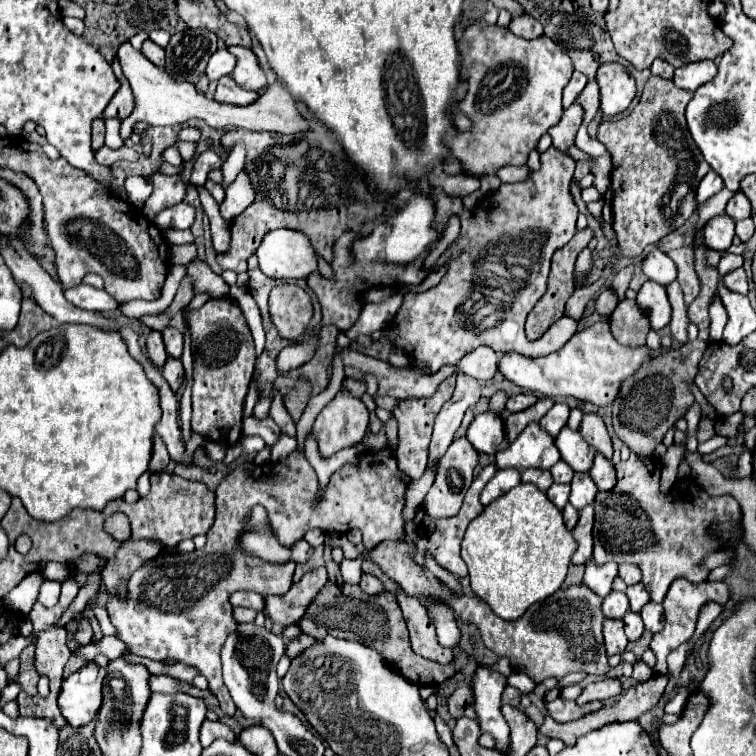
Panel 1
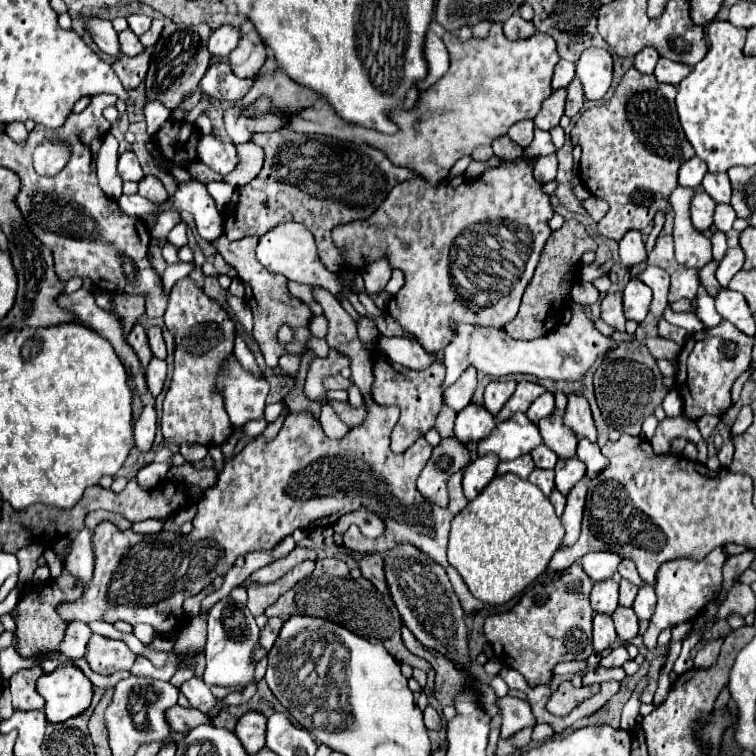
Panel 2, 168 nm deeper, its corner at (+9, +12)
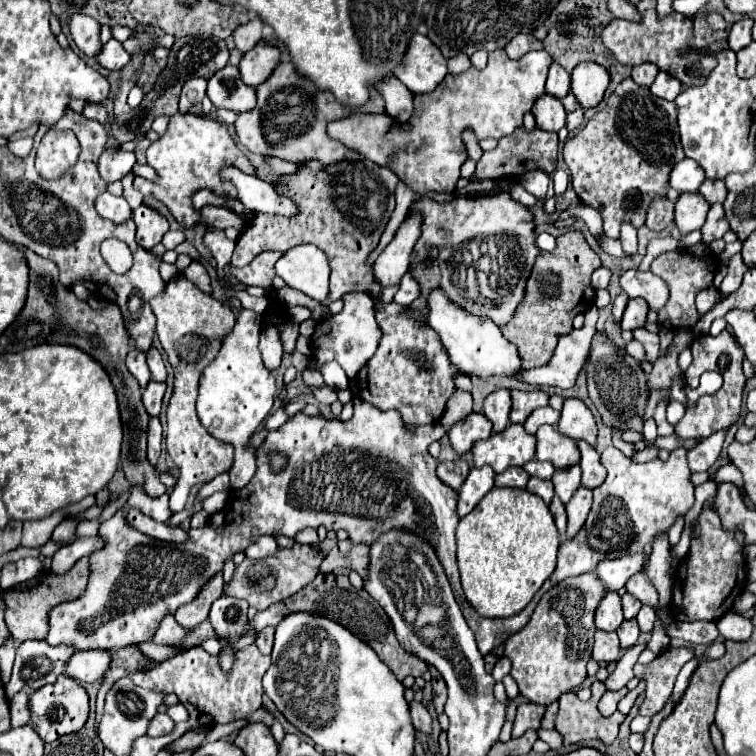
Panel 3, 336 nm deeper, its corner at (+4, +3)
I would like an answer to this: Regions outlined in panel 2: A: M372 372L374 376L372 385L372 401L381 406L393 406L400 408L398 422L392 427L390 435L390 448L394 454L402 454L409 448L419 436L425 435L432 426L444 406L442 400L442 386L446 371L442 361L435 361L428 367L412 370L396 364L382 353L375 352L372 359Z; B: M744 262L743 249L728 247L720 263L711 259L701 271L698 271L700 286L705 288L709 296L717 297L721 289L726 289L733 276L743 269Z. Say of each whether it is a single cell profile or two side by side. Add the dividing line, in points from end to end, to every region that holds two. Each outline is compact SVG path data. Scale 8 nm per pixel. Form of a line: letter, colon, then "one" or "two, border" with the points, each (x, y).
A: one
B: two, border (719, 263), (715, 270), (715, 277), (722, 288)

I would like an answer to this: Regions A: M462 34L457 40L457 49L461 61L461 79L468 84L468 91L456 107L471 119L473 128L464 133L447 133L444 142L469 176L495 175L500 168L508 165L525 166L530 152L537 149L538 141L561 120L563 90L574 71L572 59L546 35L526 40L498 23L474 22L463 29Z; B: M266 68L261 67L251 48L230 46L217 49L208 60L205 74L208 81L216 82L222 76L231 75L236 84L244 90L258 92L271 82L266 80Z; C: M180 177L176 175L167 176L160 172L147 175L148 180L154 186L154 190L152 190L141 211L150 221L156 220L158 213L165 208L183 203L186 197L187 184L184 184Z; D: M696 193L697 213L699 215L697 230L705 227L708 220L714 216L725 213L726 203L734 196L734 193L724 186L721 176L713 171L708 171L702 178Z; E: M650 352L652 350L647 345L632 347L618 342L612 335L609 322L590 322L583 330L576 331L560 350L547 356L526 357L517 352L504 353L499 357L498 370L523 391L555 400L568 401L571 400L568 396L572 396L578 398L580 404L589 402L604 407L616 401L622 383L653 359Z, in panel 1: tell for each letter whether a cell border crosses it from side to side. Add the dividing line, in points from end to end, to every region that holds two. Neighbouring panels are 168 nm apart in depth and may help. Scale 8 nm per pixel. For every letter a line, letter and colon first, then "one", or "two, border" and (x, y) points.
A: one
B: two, border (226, 49), (236, 58), (236, 63), (230, 72), (231, 74)
C: one
D: two, border (724, 187), (714, 195), (698, 203)
E: one

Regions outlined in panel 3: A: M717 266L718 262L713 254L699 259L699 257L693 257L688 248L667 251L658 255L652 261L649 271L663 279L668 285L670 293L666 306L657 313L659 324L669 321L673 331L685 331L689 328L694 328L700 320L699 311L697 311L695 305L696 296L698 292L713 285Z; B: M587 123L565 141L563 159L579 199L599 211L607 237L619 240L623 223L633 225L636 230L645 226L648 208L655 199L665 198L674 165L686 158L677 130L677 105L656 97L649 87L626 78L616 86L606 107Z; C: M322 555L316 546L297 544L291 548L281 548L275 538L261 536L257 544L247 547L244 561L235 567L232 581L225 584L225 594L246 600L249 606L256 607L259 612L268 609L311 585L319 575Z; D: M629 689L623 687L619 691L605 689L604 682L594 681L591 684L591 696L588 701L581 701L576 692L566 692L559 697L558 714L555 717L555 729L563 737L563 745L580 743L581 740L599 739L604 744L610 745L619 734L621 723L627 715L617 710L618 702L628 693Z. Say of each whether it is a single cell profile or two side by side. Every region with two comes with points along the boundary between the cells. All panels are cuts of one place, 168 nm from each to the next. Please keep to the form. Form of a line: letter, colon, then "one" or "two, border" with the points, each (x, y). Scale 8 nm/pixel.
A: one
B: one
C: two, border (280, 547), (274, 554), (267, 557), (258, 559), (245, 558)
D: two, border (606, 689), (599, 698), (598, 710), (605, 716), (616, 710)

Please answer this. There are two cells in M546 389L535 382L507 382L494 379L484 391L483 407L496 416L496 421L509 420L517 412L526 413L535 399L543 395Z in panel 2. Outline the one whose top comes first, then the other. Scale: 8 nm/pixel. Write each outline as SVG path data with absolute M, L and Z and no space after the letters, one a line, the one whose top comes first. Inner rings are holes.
M494 379L491 383L487 384L484 391L483 407L497 417L503 405L511 398L515 387L518 382L509 380L507 382L502 379Z
M530 381L518 382L515 392L507 400L507 403L503 405L499 414L497 414L496 421L503 422L509 420L517 412L526 413L526 410L529 409L529 406L533 404L535 399L543 395L545 391L546 389L542 384L535 384L535 382Z

